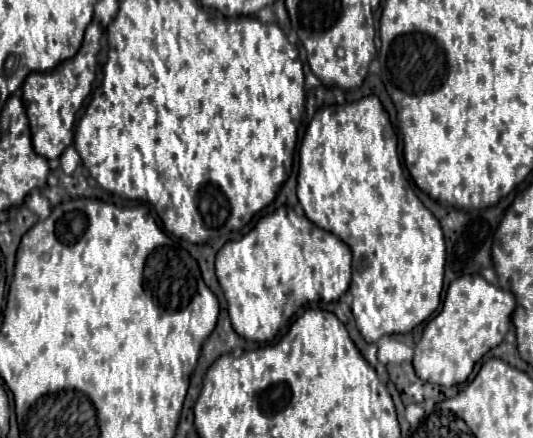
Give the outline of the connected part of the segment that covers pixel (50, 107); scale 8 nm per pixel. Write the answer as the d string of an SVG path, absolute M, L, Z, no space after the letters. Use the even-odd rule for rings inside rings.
M92 20L90 26L86 28L80 52L72 60L62 62L52 72L30 74L24 82L24 86L22 86L22 102L26 106L26 114L28 114L28 120L30 120L32 146L40 156L44 156L48 160L58 158L74 140L76 114L82 108L88 94L92 92L92 84L96 80L98 54L102 50L102 44L100 44L102 34L104 32L102 32L100 22Z

